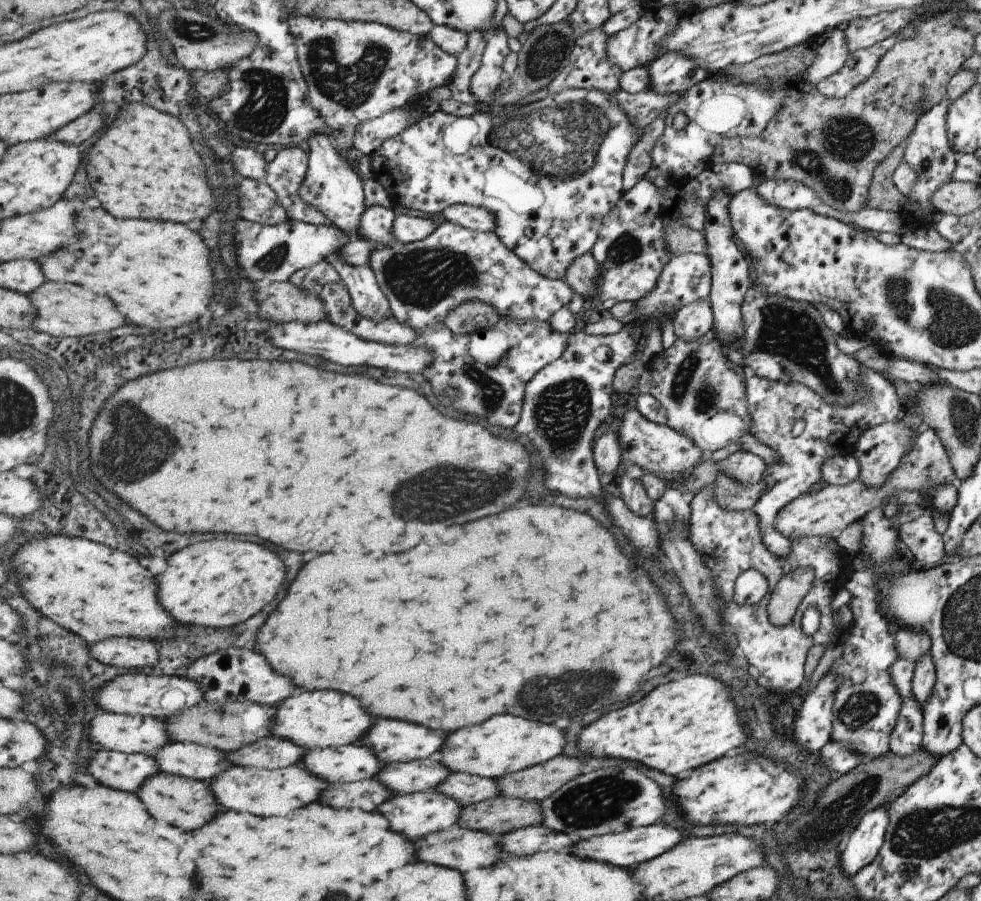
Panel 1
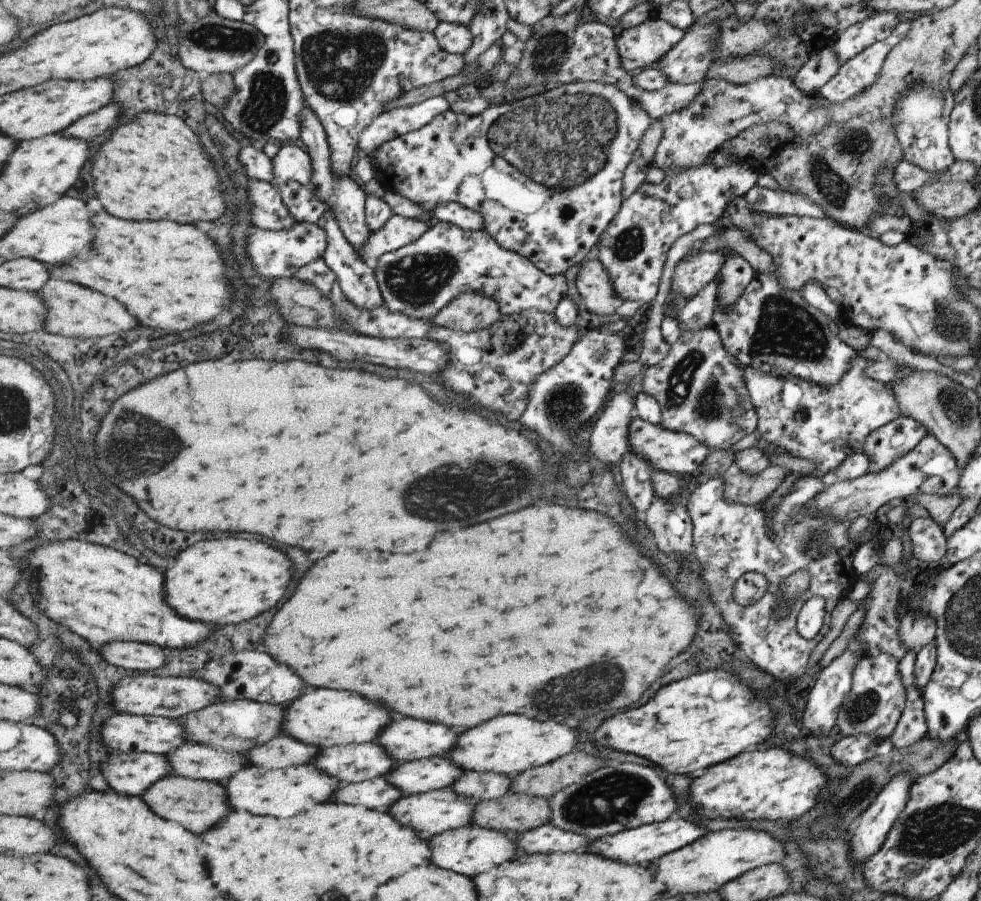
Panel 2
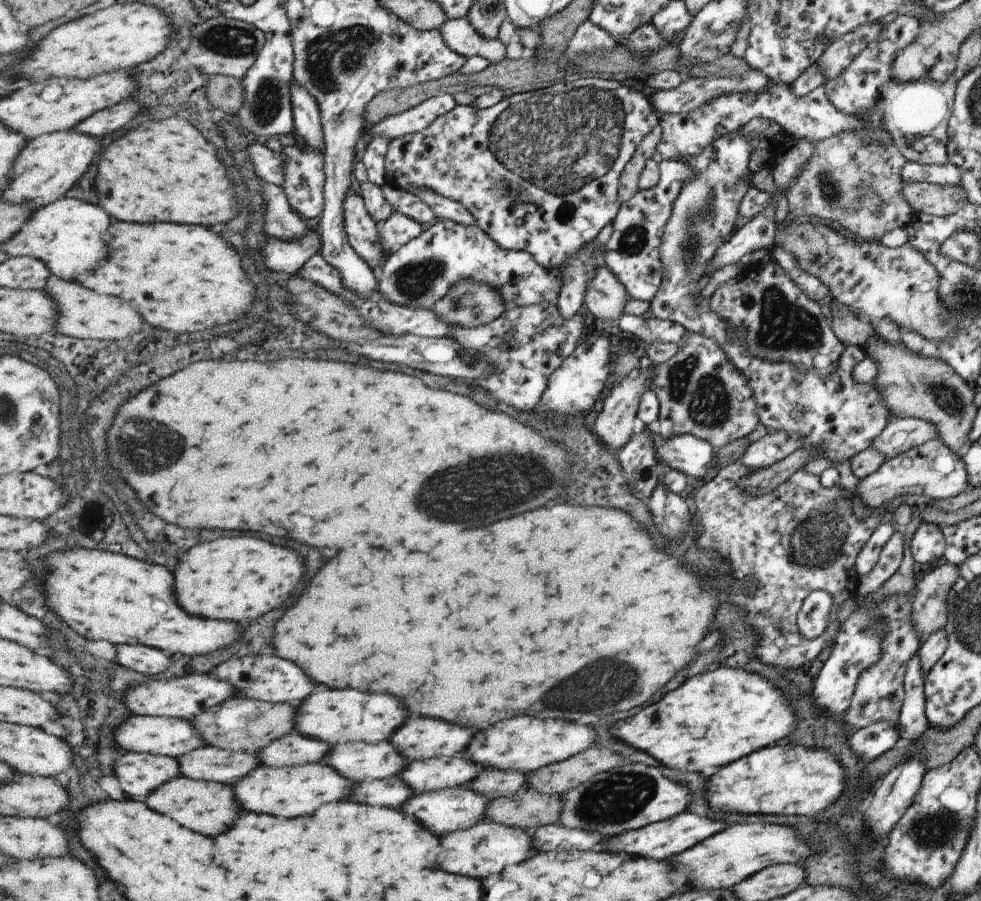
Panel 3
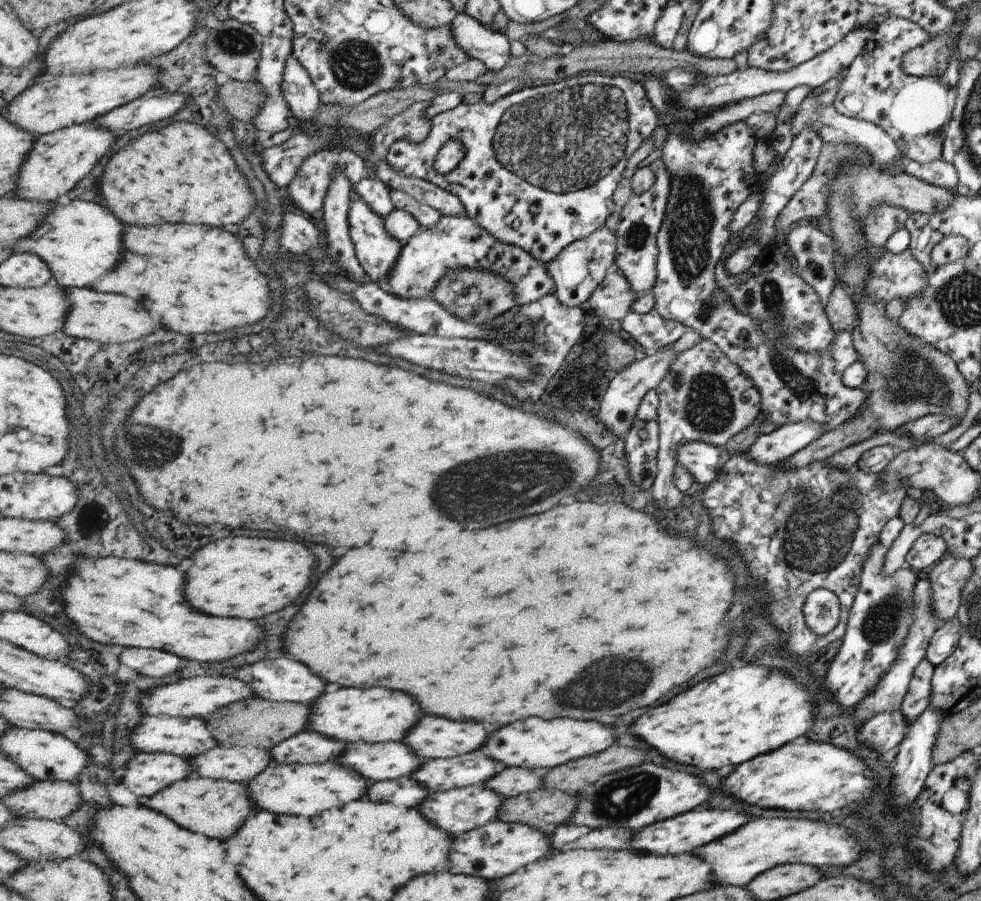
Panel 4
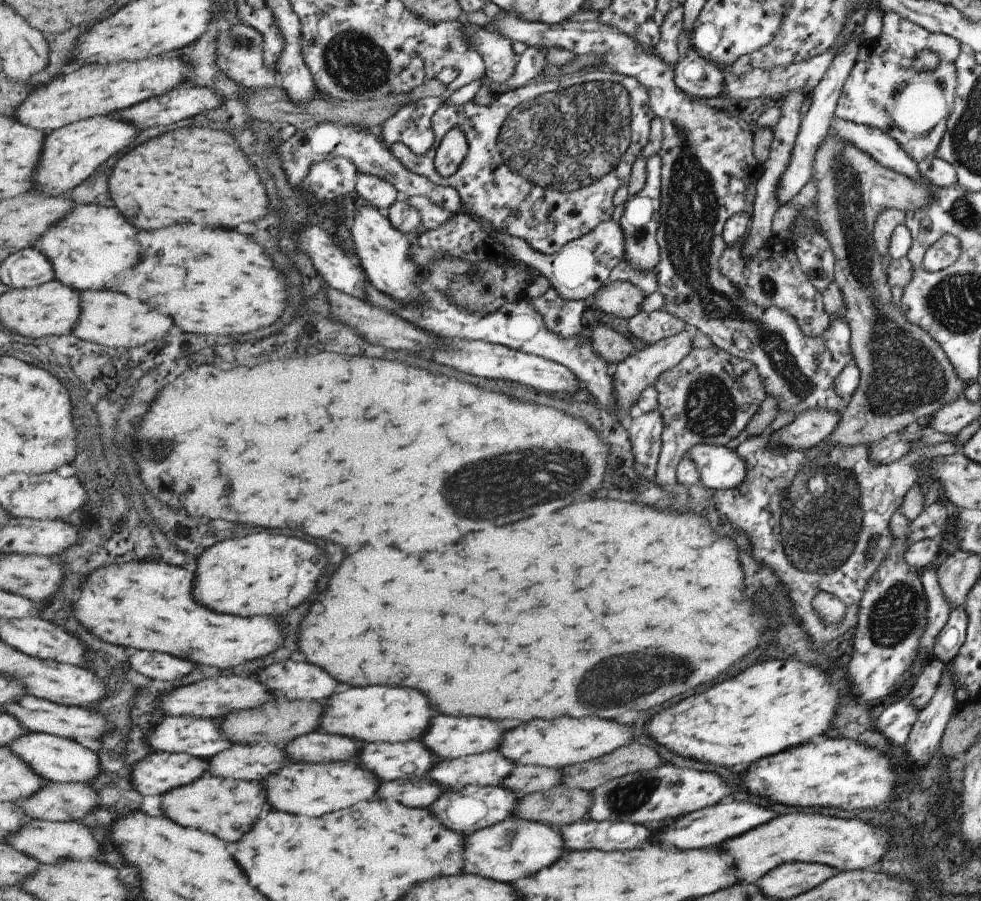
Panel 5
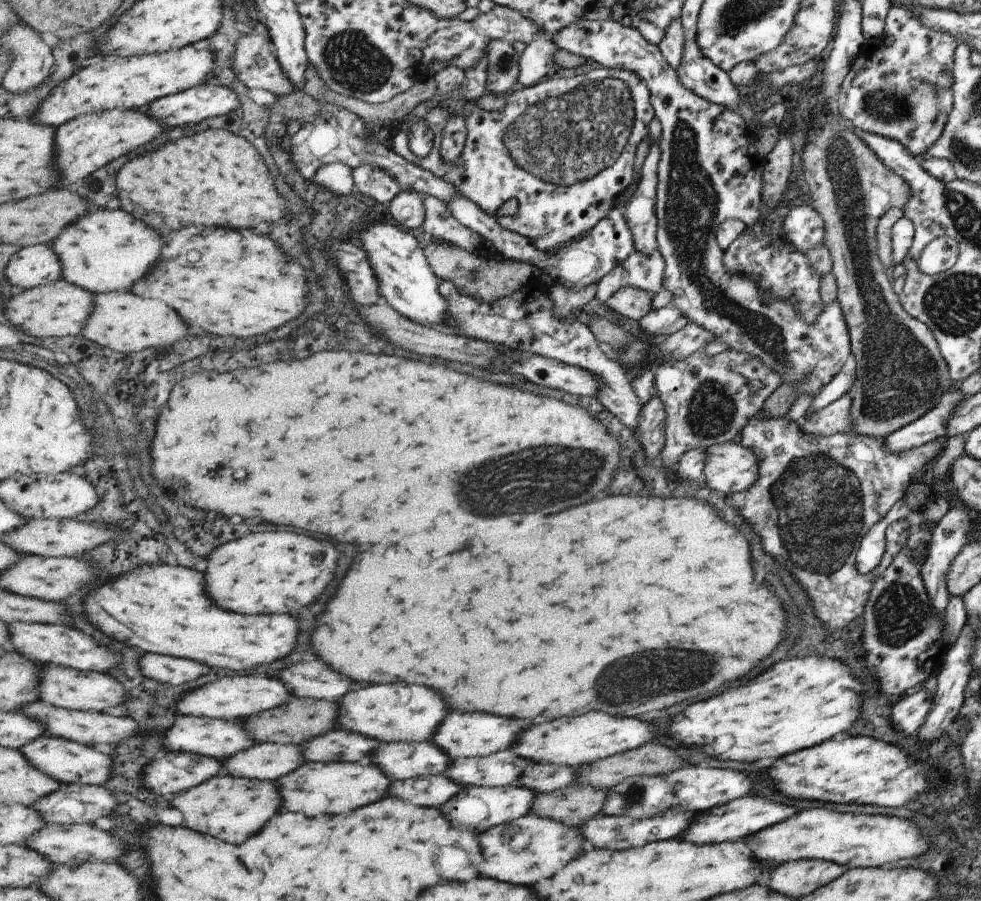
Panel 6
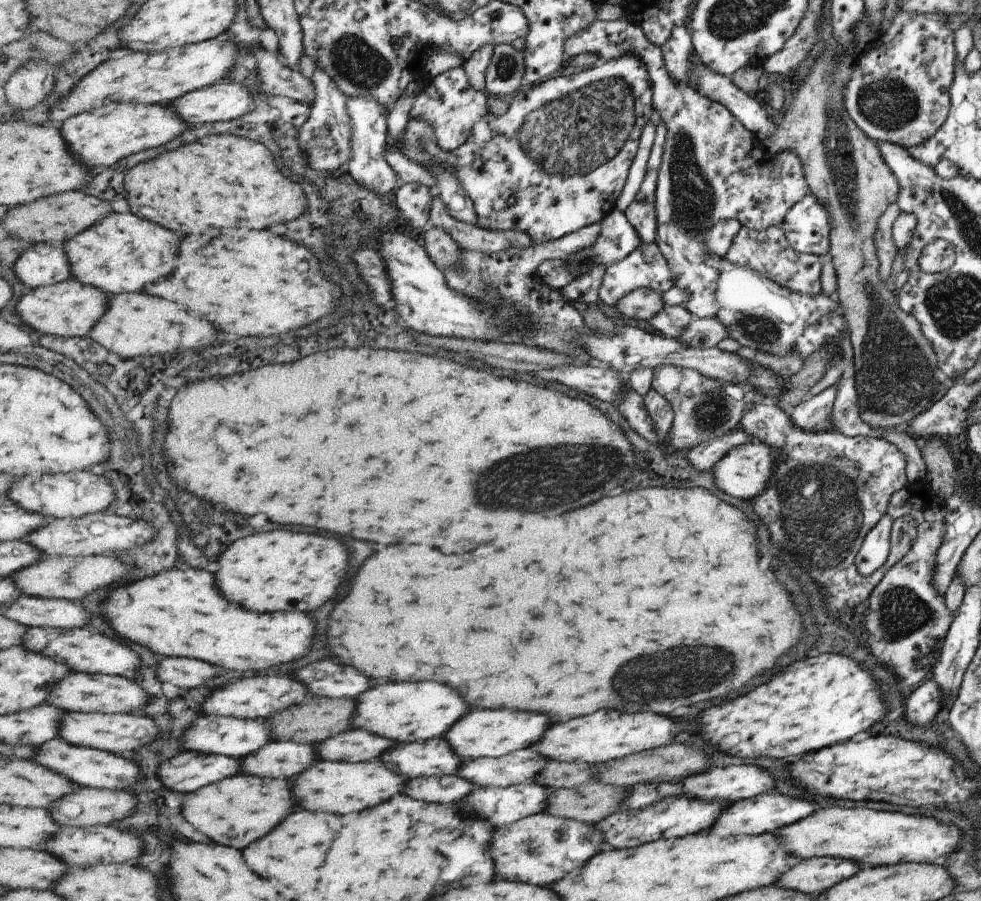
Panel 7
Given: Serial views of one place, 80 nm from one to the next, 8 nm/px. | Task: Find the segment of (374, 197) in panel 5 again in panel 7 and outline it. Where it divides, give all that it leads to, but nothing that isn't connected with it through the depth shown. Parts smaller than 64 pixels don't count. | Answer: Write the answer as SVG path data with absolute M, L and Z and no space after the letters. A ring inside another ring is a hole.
M351 97L348 109L352 116L354 135L352 138L352 157L347 164L346 174L351 181L361 183L378 195L394 195L402 186L396 170L386 157L388 115L383 114L383 105L375 97Z

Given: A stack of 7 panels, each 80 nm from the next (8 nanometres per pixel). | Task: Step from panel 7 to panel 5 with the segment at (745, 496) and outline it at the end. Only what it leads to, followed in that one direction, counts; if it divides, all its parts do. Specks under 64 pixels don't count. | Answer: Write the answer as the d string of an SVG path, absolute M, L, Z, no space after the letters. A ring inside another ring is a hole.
M696 444L685 456L694 464L699 483L710 493L743 482L744 461L730 446Z

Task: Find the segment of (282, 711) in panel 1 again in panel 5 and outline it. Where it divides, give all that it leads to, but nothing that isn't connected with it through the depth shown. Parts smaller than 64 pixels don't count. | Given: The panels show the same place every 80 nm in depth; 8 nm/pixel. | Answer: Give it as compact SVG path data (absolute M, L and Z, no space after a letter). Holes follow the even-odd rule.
M351 686L325 700L320 728L326 733L348 736L363 743L417 741L430 727L429 710L429 698L419 690L397 686Z

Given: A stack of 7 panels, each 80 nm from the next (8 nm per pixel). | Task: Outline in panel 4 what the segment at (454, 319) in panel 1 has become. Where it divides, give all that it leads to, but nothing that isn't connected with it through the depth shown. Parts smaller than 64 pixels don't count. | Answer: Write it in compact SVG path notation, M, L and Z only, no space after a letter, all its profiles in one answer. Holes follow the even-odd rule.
M457 269L448 272L440 280L432 296L451 314L476 325L491 323L493 319L504 315L516 305L514 286L506 278L497 273L477 269Z

